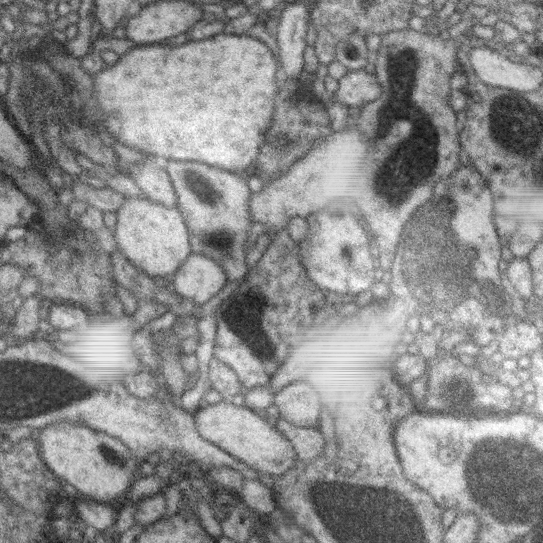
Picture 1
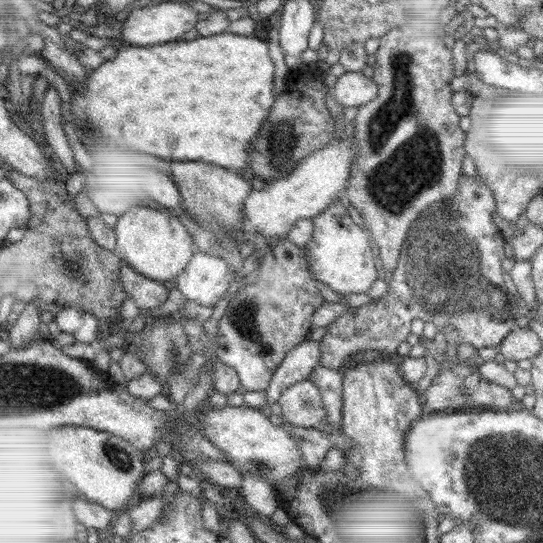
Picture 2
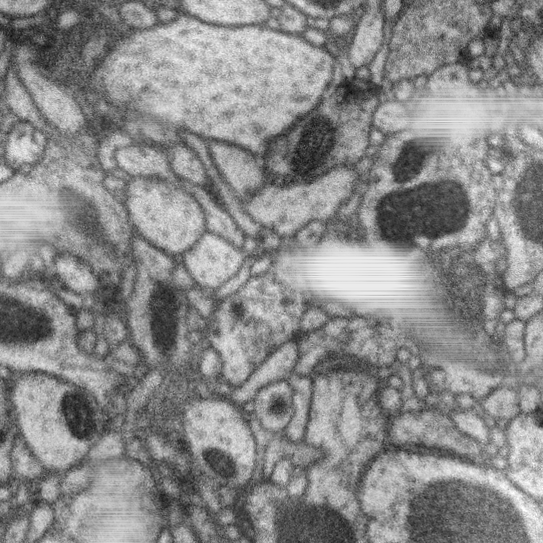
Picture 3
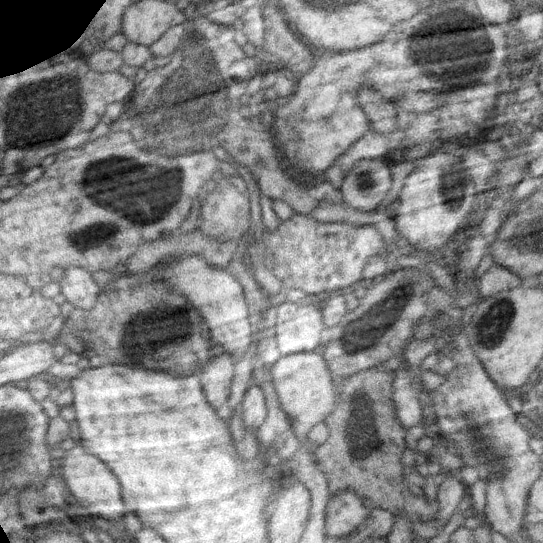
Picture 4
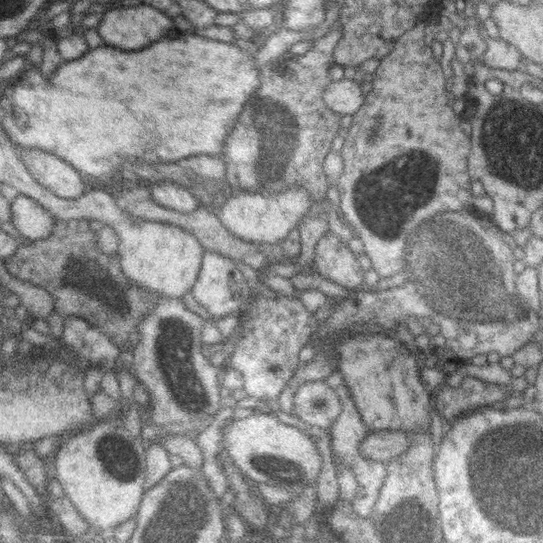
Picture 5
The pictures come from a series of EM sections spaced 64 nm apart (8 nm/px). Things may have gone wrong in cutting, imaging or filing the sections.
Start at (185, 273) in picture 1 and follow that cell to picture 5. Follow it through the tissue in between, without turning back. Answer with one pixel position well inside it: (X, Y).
(218, 284)

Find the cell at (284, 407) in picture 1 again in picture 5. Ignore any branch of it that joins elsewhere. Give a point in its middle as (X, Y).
(315, 405)

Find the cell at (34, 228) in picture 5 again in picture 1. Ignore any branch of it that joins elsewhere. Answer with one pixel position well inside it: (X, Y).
(2, 205)

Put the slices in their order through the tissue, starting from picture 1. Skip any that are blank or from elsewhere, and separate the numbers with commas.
1, 2, 3, 4, 5

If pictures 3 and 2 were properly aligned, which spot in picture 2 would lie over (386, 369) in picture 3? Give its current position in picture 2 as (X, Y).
(408, 345)

